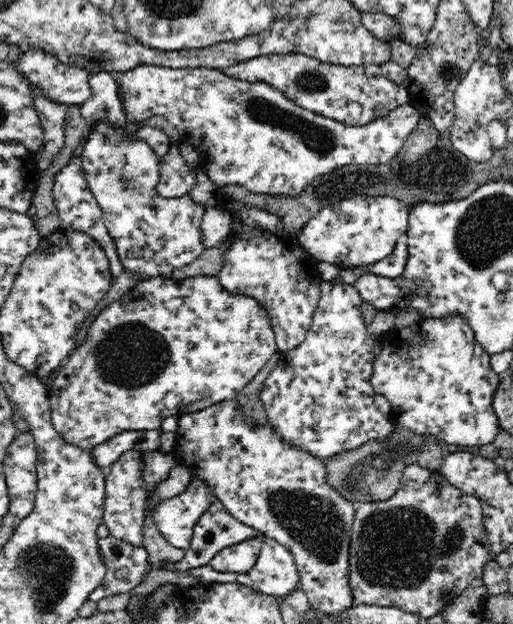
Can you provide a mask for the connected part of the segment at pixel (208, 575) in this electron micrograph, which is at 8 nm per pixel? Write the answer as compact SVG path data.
M265 538L255 566L245 572L245 574L237 572L217 572L217 570L211 568L211 565L188 570L188 574L205 583L239 583L240 585L248 586L255 590L255 592L279 599L284 598L287 594L290 594L292 590L298 588L300 582L298 568L294 563L294 557L291 554L290 548L271 538Z

